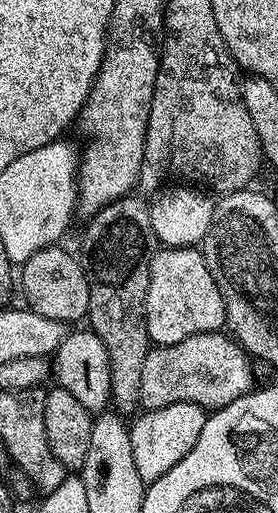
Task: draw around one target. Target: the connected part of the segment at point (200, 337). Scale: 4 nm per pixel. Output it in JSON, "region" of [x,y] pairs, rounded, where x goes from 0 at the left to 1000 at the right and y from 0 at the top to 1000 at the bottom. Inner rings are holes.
{"region":[[[788,641],[723,645],[622,671],[547,674],[507,717],[500,784],[536,801],[626,786],[701,786],[748,805],[791,801],[921,752],[903,706],[906,694]]]}

